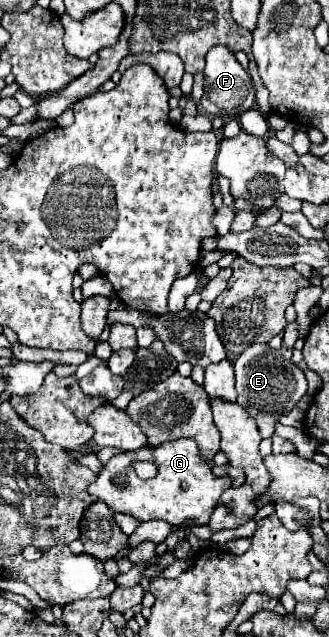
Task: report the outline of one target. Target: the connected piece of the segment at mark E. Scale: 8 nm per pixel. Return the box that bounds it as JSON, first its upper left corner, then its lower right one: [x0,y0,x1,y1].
[234,344,306,438]

